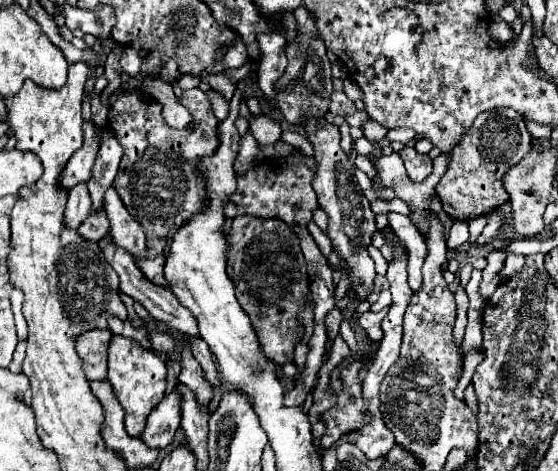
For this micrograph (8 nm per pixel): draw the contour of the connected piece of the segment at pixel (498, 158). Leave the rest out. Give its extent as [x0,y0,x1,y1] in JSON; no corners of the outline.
[437,108,531,220]

